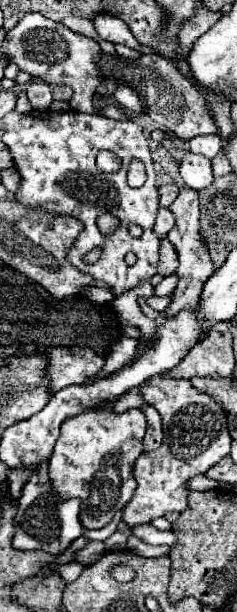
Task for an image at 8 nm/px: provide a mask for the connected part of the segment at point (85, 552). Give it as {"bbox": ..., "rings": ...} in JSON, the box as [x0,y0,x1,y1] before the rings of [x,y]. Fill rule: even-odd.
{"bbox":[73,542,105,566],"rings":[[[89,542],[85,548],[77,550],[73,556],[73,562],[79,562],[83,566],[93,564],[95,560],[99,560],[99,556],[103,556],[105,552],[105,544],[103,542]]]}

